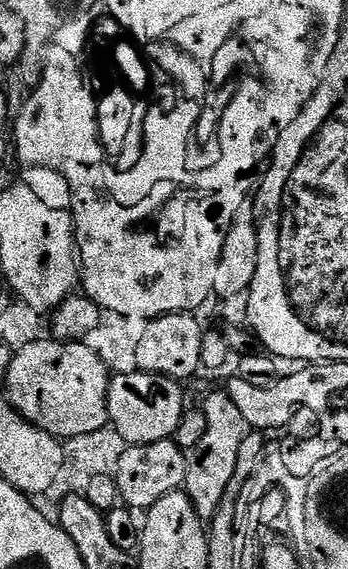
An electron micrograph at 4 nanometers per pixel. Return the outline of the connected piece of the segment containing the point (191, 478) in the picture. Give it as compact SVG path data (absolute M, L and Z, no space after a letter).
M228 392L207 395L203 409L207 430L203 432L203 440L199 440L196 448L188 451L189 463L183 493L191 500L198 517L210 520L215 516L227 492L227 484L231 484L231 476L235 476L239 452L245 444L247 427L243 420L243 412L235 408L235 400L231 400Z

